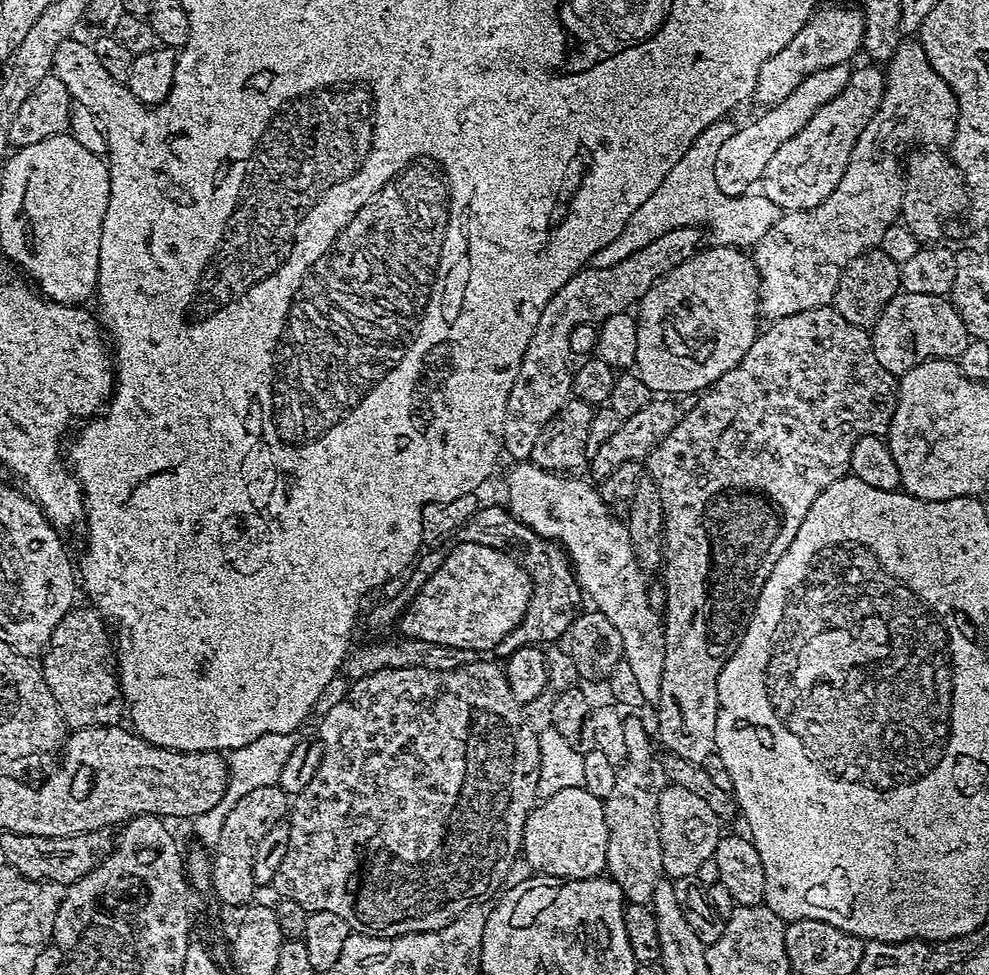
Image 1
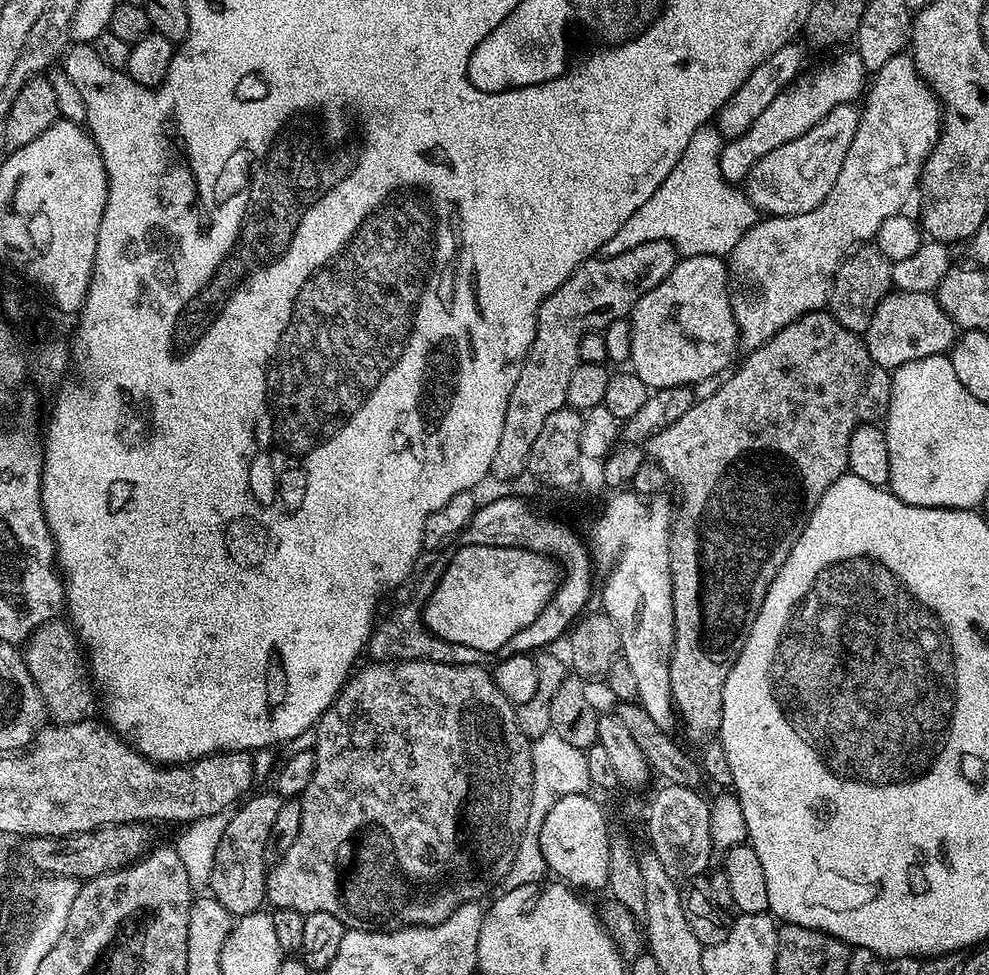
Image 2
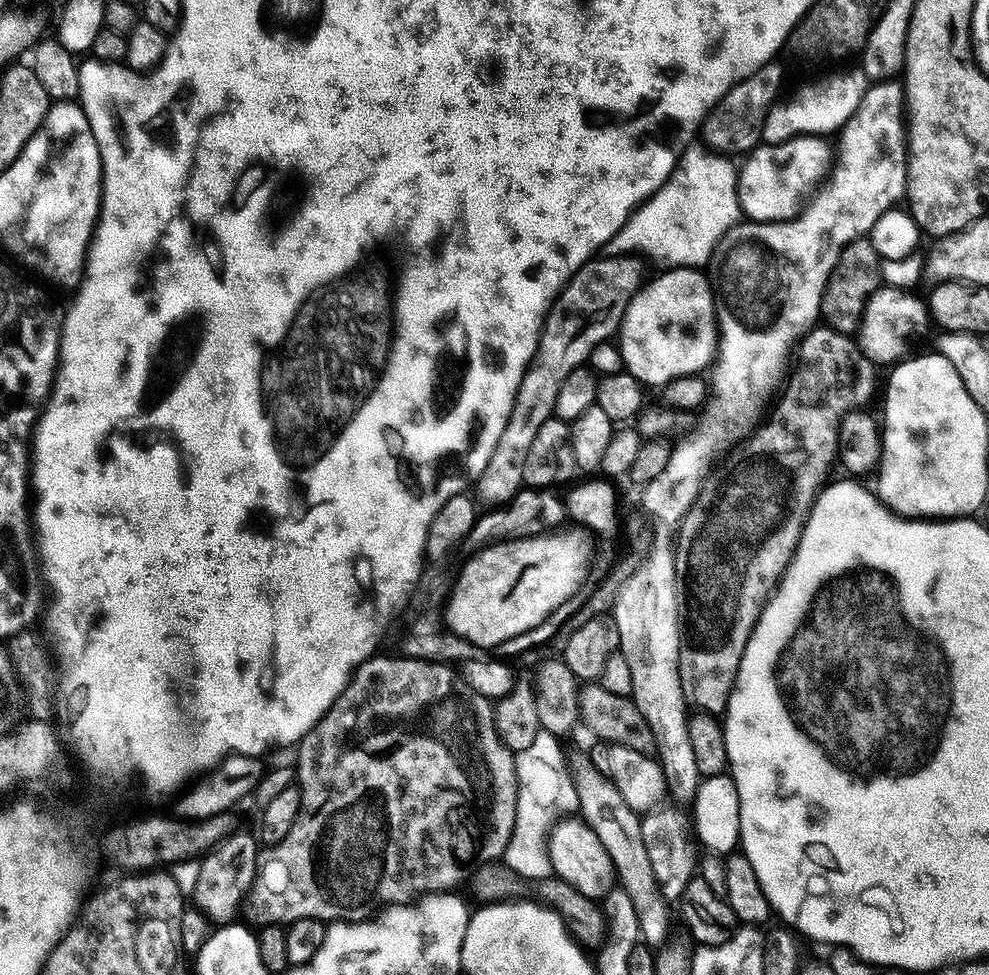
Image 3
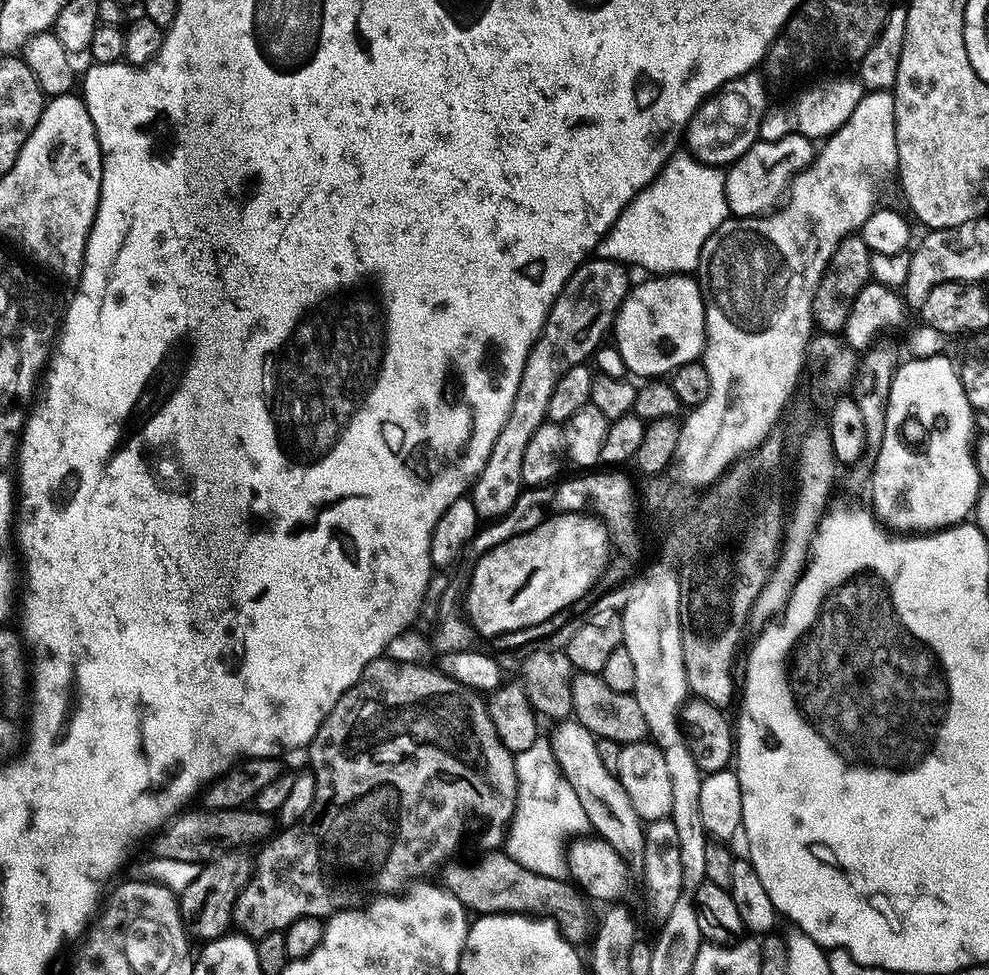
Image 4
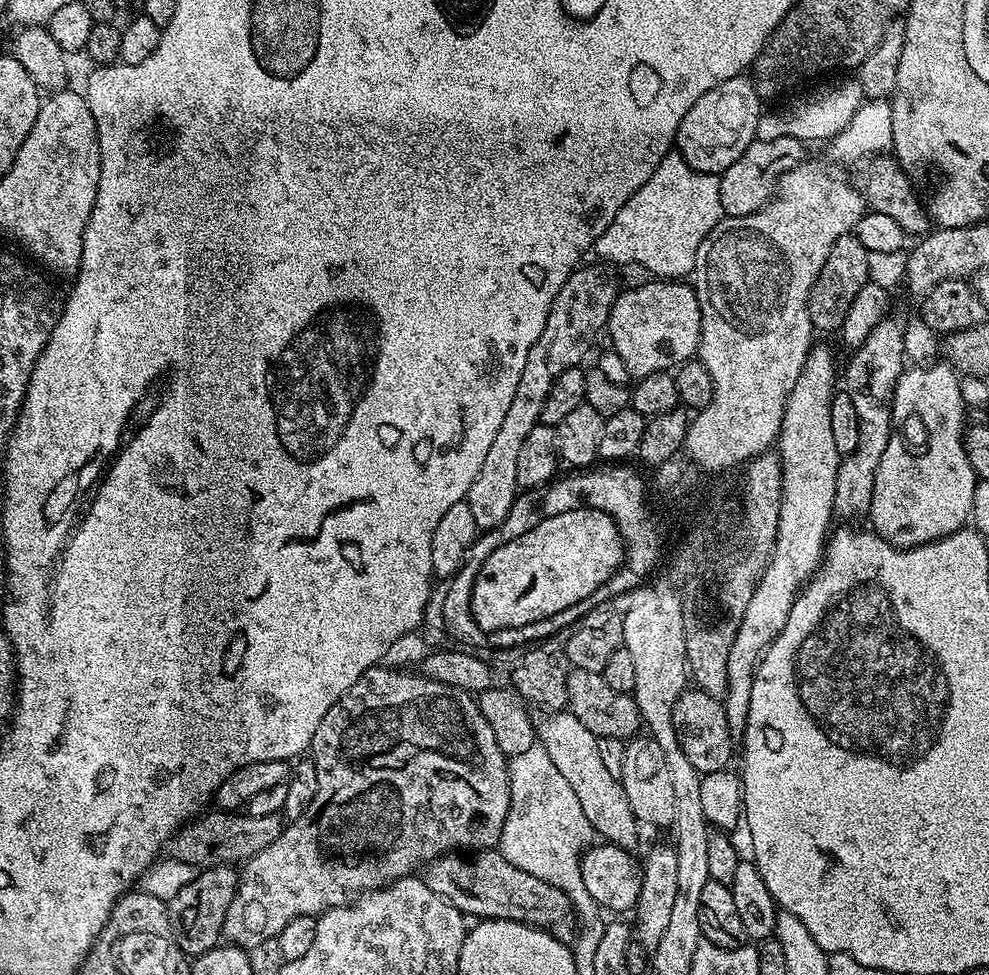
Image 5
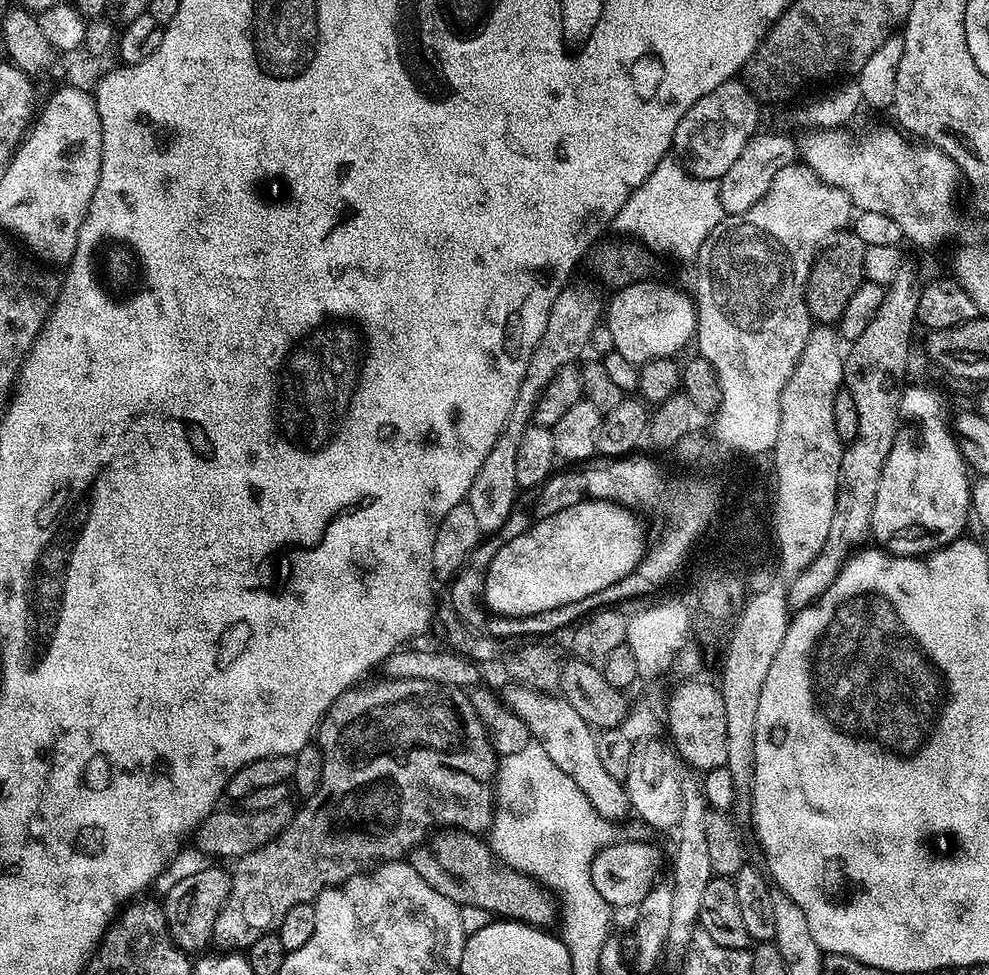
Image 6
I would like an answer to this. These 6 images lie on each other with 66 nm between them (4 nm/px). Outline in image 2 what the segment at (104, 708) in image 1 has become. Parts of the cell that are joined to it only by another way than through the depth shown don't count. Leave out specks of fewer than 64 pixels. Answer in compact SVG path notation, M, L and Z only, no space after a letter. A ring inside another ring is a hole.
M67 619L47 620L35 628L23 645L22 655L42 694L44 707L56 724L77 724L97 715L98 692L90 679L86 652L80 643L77 629Z

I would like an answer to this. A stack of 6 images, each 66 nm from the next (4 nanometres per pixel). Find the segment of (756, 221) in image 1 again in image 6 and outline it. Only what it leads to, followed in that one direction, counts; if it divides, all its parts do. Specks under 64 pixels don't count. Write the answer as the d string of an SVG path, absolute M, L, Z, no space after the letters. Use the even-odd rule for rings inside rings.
M665 158L654 166L654 174L650 174L634 194L630 194L626 206L618 210L614 228L626 232L630 235L627 237L635 238L653 253L670 252L680 260L691 261L700 253L702 242L706 242L710 230L714 230L725 215L717 181L698 180L675 159Z

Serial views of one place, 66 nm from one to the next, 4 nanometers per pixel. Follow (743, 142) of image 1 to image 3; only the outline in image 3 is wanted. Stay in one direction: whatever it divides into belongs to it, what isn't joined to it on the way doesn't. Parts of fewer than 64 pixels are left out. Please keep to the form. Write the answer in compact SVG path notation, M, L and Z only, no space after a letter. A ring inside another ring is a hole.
M854 66L802 85L787 101L785 98L779 99L767 112L760 128L761 141L766 144L780 144L796 136L826 136L829 135L828 132L835 133L856 112L869 83L869 78L861 67Z

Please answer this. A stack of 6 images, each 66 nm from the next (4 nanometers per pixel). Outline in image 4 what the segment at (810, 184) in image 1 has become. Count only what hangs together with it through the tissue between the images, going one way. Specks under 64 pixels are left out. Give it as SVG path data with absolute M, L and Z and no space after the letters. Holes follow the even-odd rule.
M786 136L778 141L757 140L750 150L746 150L746 154L739 156L727 169L724 185L729 213L736 218L771 213L785 199L796 176L813 160L814 144L807 136Z

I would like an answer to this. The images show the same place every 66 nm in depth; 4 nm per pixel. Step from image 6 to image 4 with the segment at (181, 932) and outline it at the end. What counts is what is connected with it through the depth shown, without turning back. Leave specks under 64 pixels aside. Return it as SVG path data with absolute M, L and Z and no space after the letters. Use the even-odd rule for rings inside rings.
M224 850L216 854L201 867L198 878L194 878L194 882L190 882L190 886L186 886L186 890L179 893L180 915L190 921L191 927L192 924L196 927L201 941L218 939L229 931L233 923L232 911L236 905L236 897L247 886L254 871L253 857L238 851L242 850Z

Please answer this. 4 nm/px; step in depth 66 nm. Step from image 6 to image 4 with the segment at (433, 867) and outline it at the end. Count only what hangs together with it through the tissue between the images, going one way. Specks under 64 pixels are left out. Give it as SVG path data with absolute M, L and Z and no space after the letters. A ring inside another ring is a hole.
M504 850L481 855L477 860L480 860L477 864L453 863L447 869L449 872L444 881L448 892L454 894L454 898L458 898L458 902L462 902L469 913L531 914L536 918L551 918L560 927L560 933L569 944L581 946L591 941L594 935L593 905L575 883L564 878L543 876L524 868Z

